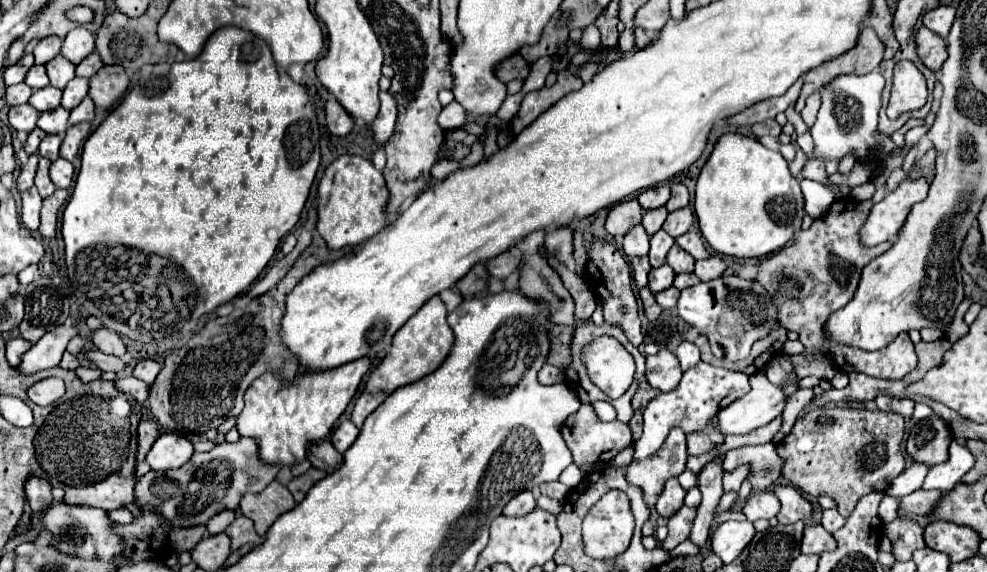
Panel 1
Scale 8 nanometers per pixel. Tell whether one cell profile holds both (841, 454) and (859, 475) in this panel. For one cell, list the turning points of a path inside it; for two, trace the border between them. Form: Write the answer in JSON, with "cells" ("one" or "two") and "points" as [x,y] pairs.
{"cells":"one","points":[[848,466]]}

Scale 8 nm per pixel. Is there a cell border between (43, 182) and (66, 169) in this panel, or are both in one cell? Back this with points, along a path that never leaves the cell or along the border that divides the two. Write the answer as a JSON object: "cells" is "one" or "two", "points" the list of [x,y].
{"cells":"two","points":[[52,163],[49,172],[51,180],[53,181],[53,184],[56,186],[56,189]]}

